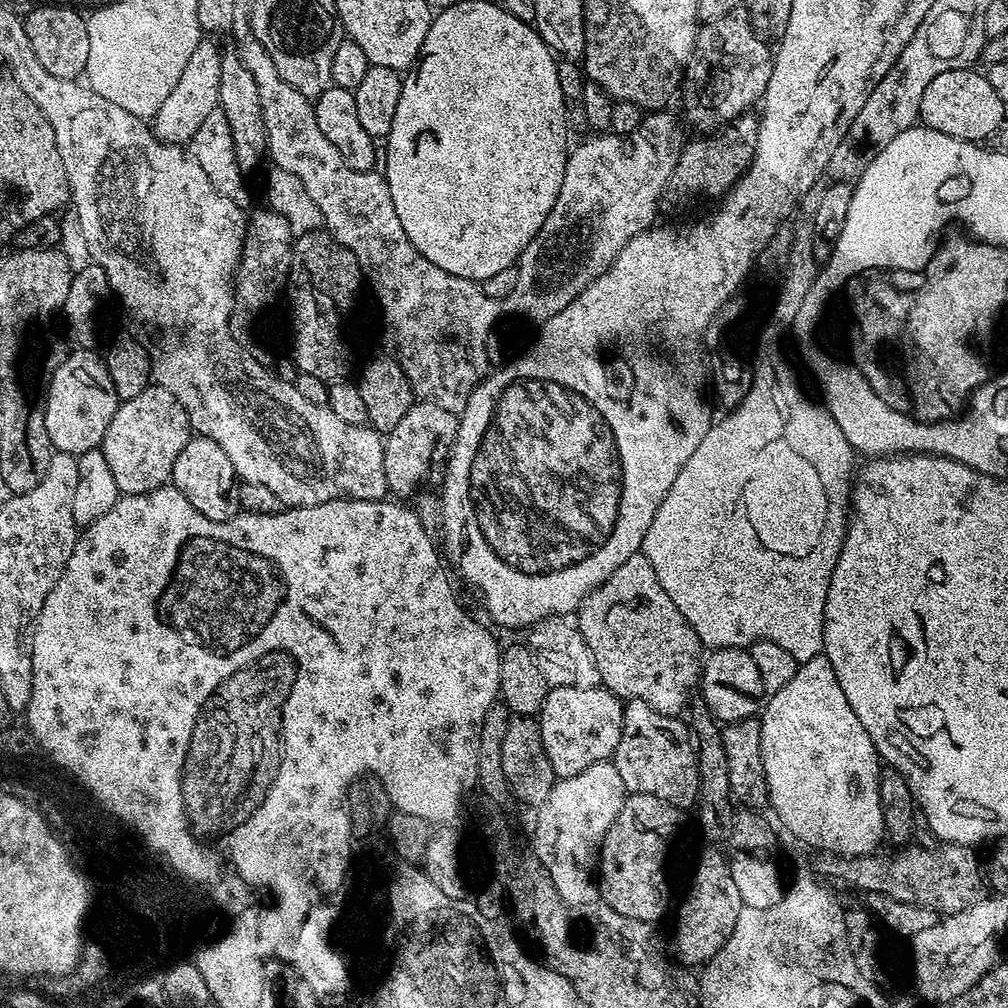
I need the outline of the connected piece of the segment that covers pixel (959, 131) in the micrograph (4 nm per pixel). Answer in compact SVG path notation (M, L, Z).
M971 67L951 68L938 74L938 78L922 90L919 123L923 127L938 130L938 134L950 134L950 138L984 142L990 134L994 134L994 130L998 130L1000 124L1005 123L1006 106L1002 98L998 98L983 71L972 71L976 70Z

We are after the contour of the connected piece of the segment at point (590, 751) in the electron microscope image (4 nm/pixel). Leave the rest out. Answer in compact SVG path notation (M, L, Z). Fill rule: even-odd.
M552 686L538 715L542 730L542 746L546 746L546 754L550 758L550 766L554 766L557 777L573 776L586 766L603 764L611 761L616 754L616 747L622 734L624 721L624 704L619 696L609 692L603 686L579 688L578 686Z

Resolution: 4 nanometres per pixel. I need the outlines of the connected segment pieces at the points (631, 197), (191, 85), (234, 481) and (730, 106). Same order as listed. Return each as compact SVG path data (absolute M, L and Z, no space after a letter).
M649 111L628 136L596 134L593 140L584 140L569 151L562 190L558 190L558 198L554 198L554 206L546 222L542 222L542 230L534 234L519 259L524 268L540 268L542 307L538 311L541 314L550 317L564 310L612 265L630 238L657 223L656 207L660 204L660 195L669 187L672 171L686 143L686 135L680 129L681 121L678 116L676 121L675 114L668 111Z
M202 38L190 54L190 62L186 62L186 70L182 70L182 78L170 90L166 102L156 111L150 127L158 140L166 144L184 146L205 121L206 116L218 108L220 102L219 83L221 81L221 49L212 38Z
M193 435L182 446L182 454L178 454L178 462L174 462L171 487L176 488L206 518L214 522L226 522L240 515L242 507L237 496L238 477L234 466L221 446L209 437Z
M744 6L734 7L730 14L699 25L682 85L683 119L688 119L697 128L697 133L712 134L723 130L763 101L774 59L773 49L768 49L768 44L769 41L754 30L752 18Z

